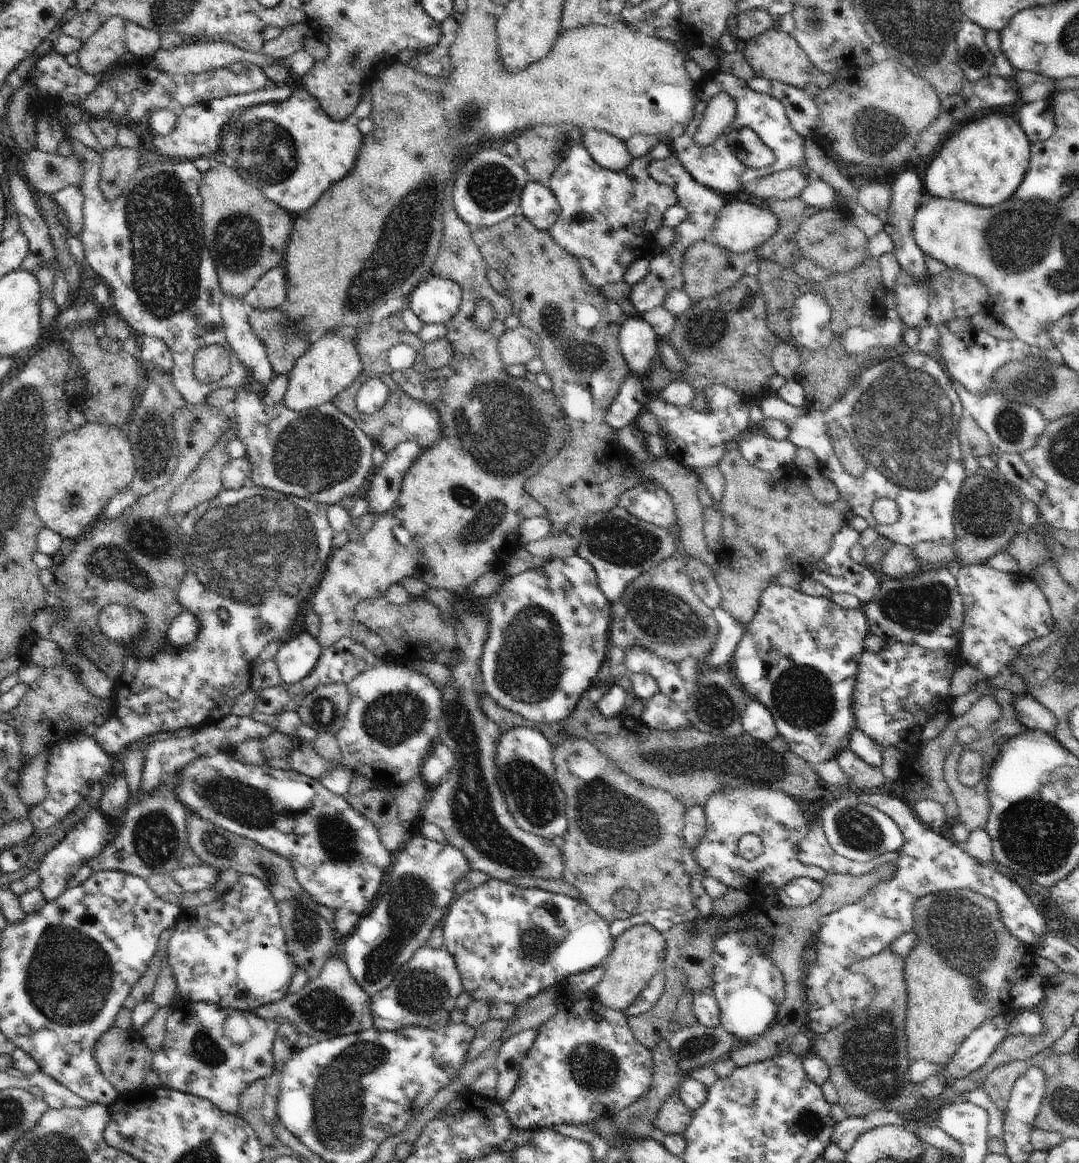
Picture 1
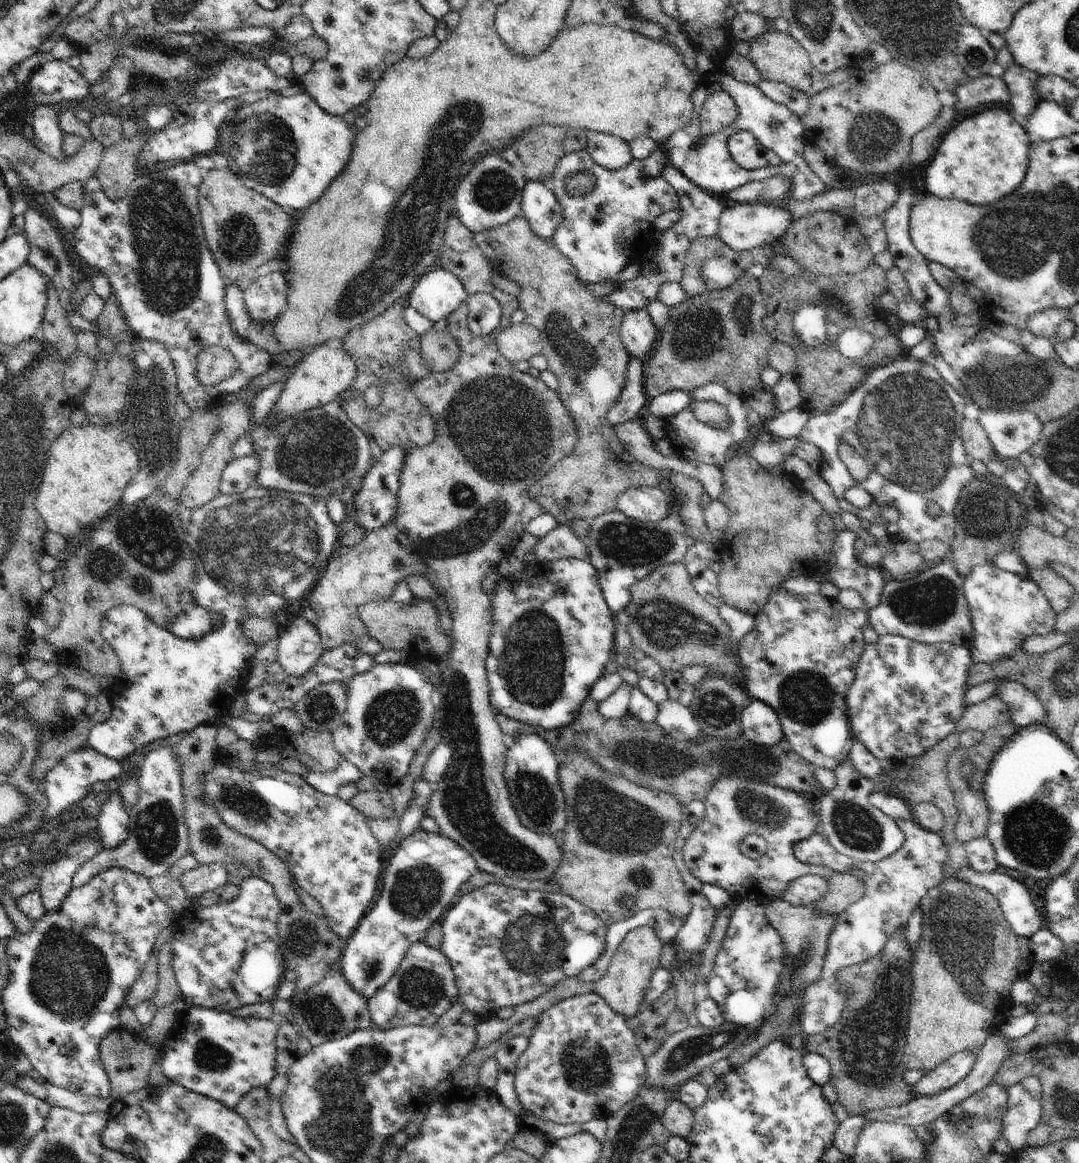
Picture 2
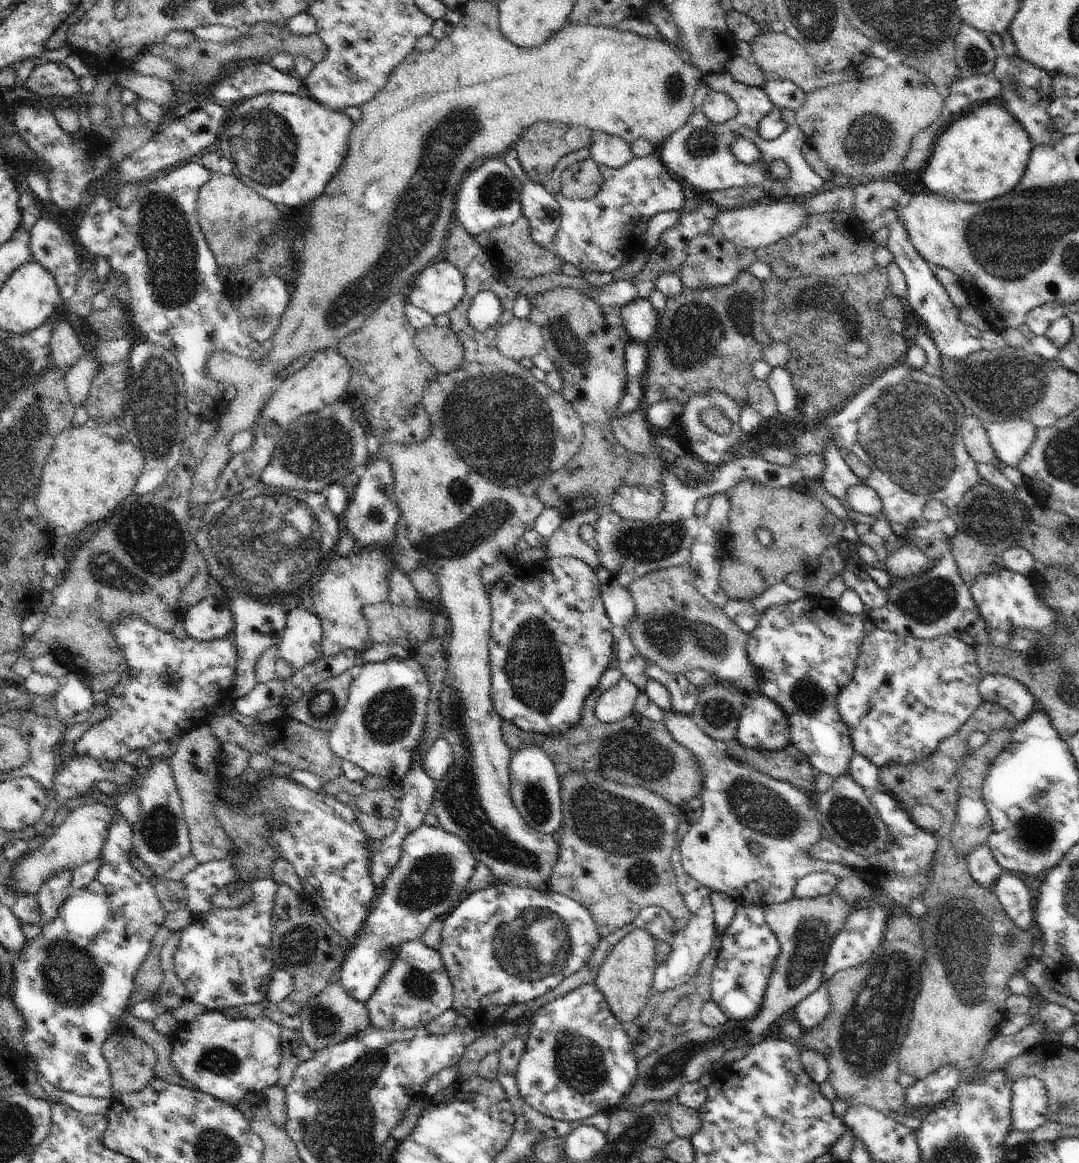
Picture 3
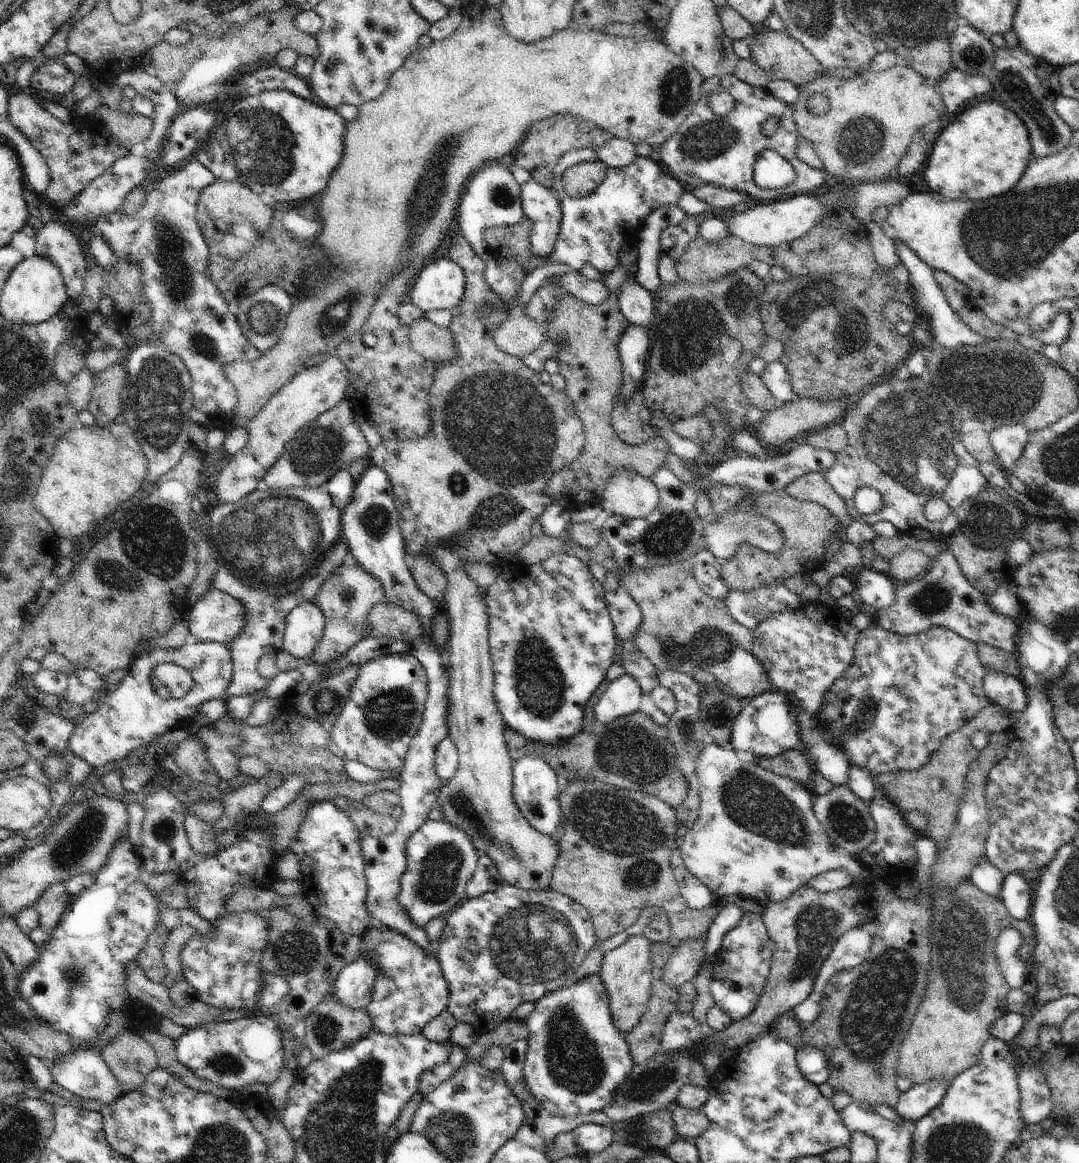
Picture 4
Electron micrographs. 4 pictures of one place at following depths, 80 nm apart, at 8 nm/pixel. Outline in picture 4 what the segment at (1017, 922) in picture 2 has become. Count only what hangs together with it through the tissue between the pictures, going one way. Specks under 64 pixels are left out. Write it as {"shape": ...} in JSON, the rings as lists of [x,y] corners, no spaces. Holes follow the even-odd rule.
{"shape":[[[1018,872],[1005,876],[1000,898],[1012,918],[1030,920],[1033,906],[1030,884]]]}

